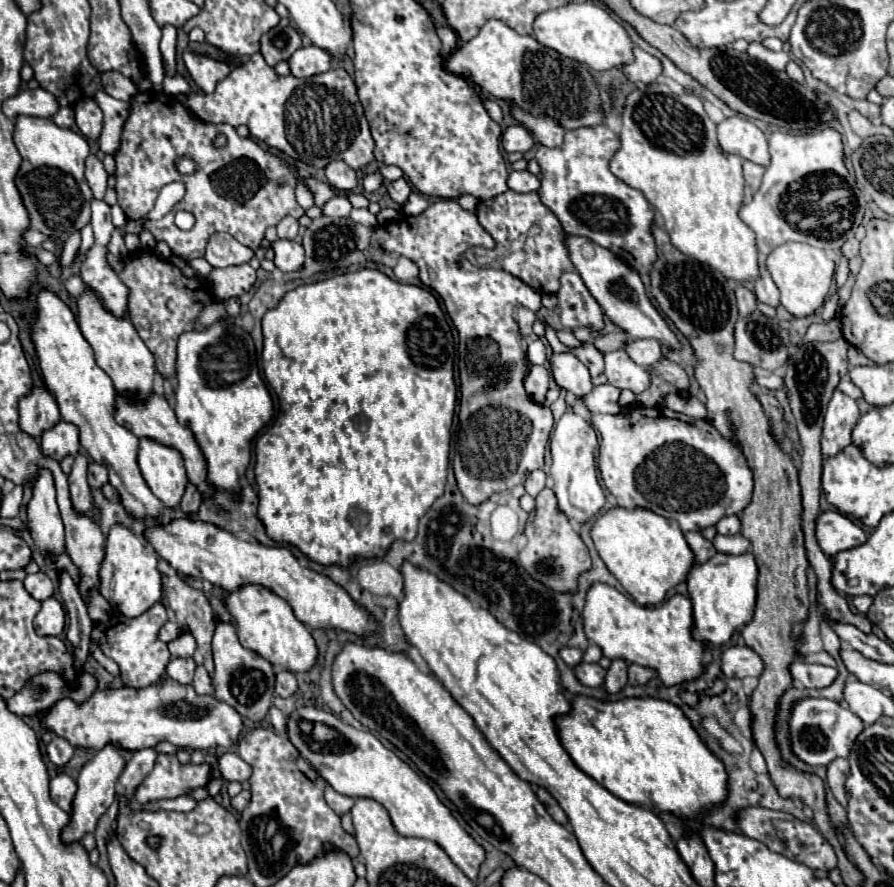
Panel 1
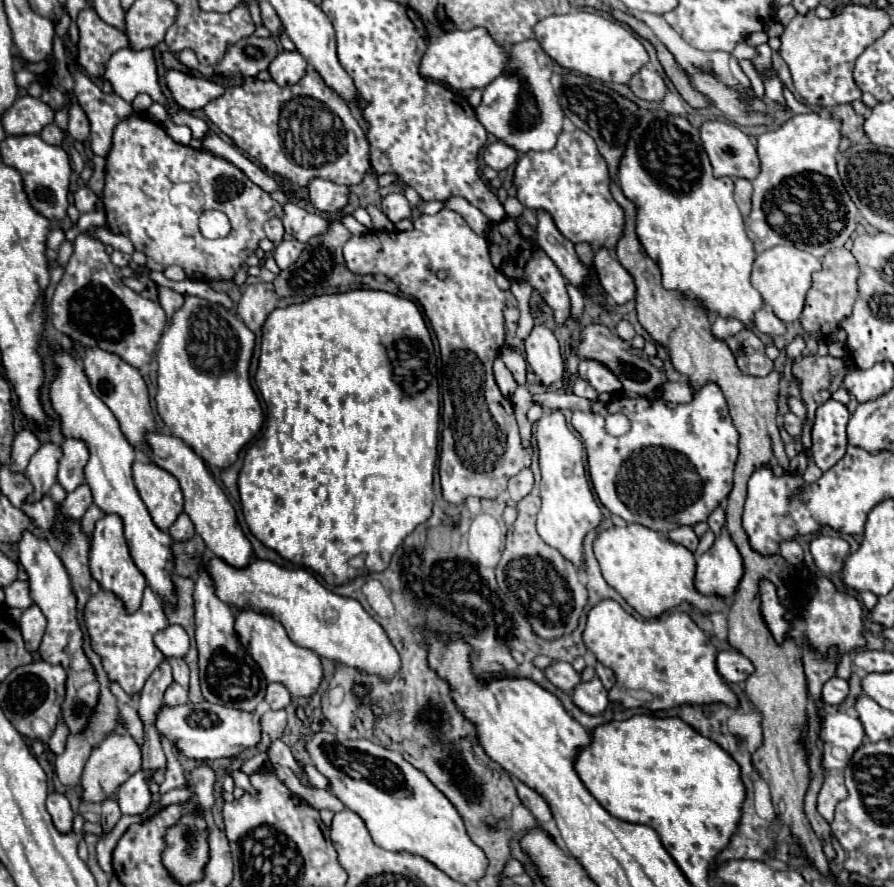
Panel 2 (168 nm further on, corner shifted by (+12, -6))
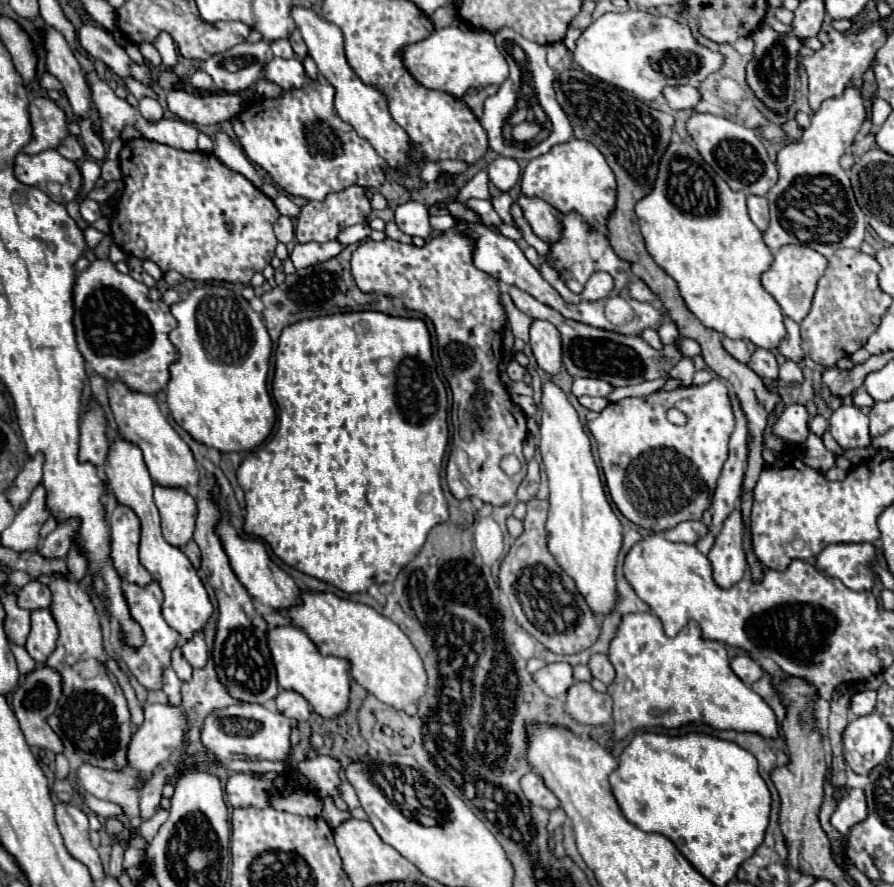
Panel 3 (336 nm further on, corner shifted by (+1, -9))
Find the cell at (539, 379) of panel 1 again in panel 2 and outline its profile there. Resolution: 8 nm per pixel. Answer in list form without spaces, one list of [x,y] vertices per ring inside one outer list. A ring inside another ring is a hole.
[[[504,346],[500,352],[500,358],[506,364],[506,368],[512,372],[514,380],[520,386],[526,386],[526,360],[524,360],[522,352],[516,346]]]

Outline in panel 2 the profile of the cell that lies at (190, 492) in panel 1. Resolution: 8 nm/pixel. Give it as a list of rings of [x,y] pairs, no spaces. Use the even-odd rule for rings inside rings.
[[[182,512],[182,514],[176,518],[176,522],[170,526],[170,536],[172,536],[174,540],[188,540],[192,534],[194,534],[194,524],[192,524],[192,520],[188,518],[188,514]]]

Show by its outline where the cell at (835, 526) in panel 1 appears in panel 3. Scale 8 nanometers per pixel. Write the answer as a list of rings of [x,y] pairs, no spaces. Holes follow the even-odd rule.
[[[837,543],[825,547],[817,555],[817,569],[827,573],[829,577],[841,579],[853,591],[871,591],[875,585],[875,573],[871,565],[877,563],[877,551],[871,543]]]

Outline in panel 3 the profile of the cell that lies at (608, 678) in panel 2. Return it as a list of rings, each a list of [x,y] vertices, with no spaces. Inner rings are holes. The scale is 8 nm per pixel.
[[[601,653],[591,655],[587,667],[589,667],[589,671],[591,671],[591,675],[593,675],[595,679],[601,679],[605,685],[613,683],[613,679],[615,679],[615,671],[613,671],[613,665],[609,663],[607,655],[601,655]]]

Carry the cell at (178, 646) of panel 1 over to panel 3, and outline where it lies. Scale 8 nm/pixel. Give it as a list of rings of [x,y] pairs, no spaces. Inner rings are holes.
[[[167,761],[165,765],[161,765],[157,771],[153,771],[153,775],[149,777],[149,783],[143,787],[141,791],[141,799],[139,799],[139,819],[141,821],[149,821],[161,803],[161,789],[165,779],[175,771],[173,763]]]

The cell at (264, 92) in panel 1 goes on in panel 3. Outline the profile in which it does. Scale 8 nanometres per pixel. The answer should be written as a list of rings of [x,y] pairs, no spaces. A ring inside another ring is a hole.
[[[319,75],[317,81],[307,81],[301,89],[283,93],[279,99],[265,99],[257,105],[245,107],[237,119],[233,119],[233,129],[237,143],[249,161],[259,165],[283,191],[293,197],[303,197],[307,201],[323,201],[329,193],[343,191],[351,185],[359,187],[379,187],[385,181],[387,163],[377,155],[371,143],[357,135],[357,131],[341,121],[333,107],[335,89]]]

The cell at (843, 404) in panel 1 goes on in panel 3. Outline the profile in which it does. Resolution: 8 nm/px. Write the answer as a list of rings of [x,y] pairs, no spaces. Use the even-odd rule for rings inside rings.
[[[841,405],[833,411],[829,431],[843,449],[865,449],[871,445],[869,417],[855,405]]]

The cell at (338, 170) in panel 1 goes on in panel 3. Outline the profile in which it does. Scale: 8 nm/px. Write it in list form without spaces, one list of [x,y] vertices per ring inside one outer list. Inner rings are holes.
[[[347,187],[339,193],[327,195],[325,201],[309,201],[301,207],[301,213],[297,217],[297,225],[295,225],[295,237],[299,243],[309,243],[309,241],[317,241],[317,243],[327,243],[337,239],[339,231],[349,227],[349,225],[357,225],[357,223],[365,223],[367,217],[371,215],[371,203],[365,195],[365,191],[361,187]]]

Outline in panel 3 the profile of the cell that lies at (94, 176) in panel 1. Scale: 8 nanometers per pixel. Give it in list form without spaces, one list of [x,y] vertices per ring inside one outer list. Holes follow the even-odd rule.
[[[85,199],[81,203],[81,209],[79,209],[83,221],[87,221],[89,225],[95,223],[99,217],[101,217],[101,209],[99,209],[99,203],[97,201],[91,201],[91,199]]]

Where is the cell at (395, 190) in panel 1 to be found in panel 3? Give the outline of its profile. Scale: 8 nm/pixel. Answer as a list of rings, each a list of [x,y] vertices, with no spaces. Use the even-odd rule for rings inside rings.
[[[409,201],[397,207],[395,211],[395,223],[397,227],[411,235],[411,237],[431,237],[431,225],[429,225],[429,211],[419,201]]]

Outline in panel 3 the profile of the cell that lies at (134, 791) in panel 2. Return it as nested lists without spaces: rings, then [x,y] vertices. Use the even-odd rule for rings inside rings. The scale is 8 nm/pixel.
[[[81,765],[77,769],[77,779],[91,795],[121,805],[121,809],[131,819],[139,817],[137,807],[139,807],[141,791],[137,791],[137,787],[133,787],[133,783],[137,783],[137,777],[133,777],[131,773],[127,773],[127,771],[105,771],[99,767]]]

